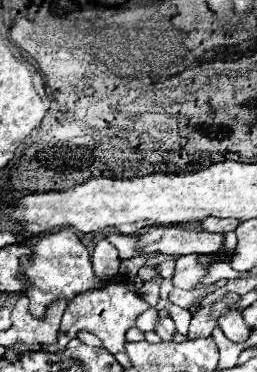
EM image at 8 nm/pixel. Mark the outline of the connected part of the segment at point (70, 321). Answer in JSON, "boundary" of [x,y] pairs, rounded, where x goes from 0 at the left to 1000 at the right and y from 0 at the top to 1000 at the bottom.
{"boundary":[[[451,745],[451,755],[428,755],[405,777],[381,777],[381,782],[342,782],[342,788],[319,788],[319,793],[296,793],[272,820],[257,825],[249,836],[249,852],[241,852],[241,874],[233,874],[233,890],[226,890],[226,917],[218,927],[179,927],[171,938],[179,944],[202,944],[202,949],[233,949],[257,938],[265,917],[296,906],[304,890],[350,890],[366,895],[397,922],[405,933],[451,954],[467,944],[482,944],[482,895],[521,879],[521,863],[545,841],[560,841],[576,831],[576,820],[529,793],[529,788],[506,788],[490,777],[490,755]]]}

